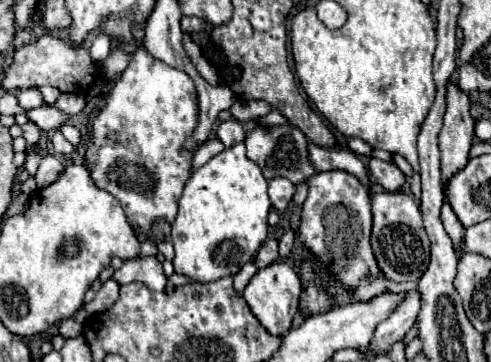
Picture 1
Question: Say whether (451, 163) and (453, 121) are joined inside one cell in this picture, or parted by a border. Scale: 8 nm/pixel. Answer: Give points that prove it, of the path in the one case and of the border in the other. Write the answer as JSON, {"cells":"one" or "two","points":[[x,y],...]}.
{"cells":"one","points":[[458,143]]}

